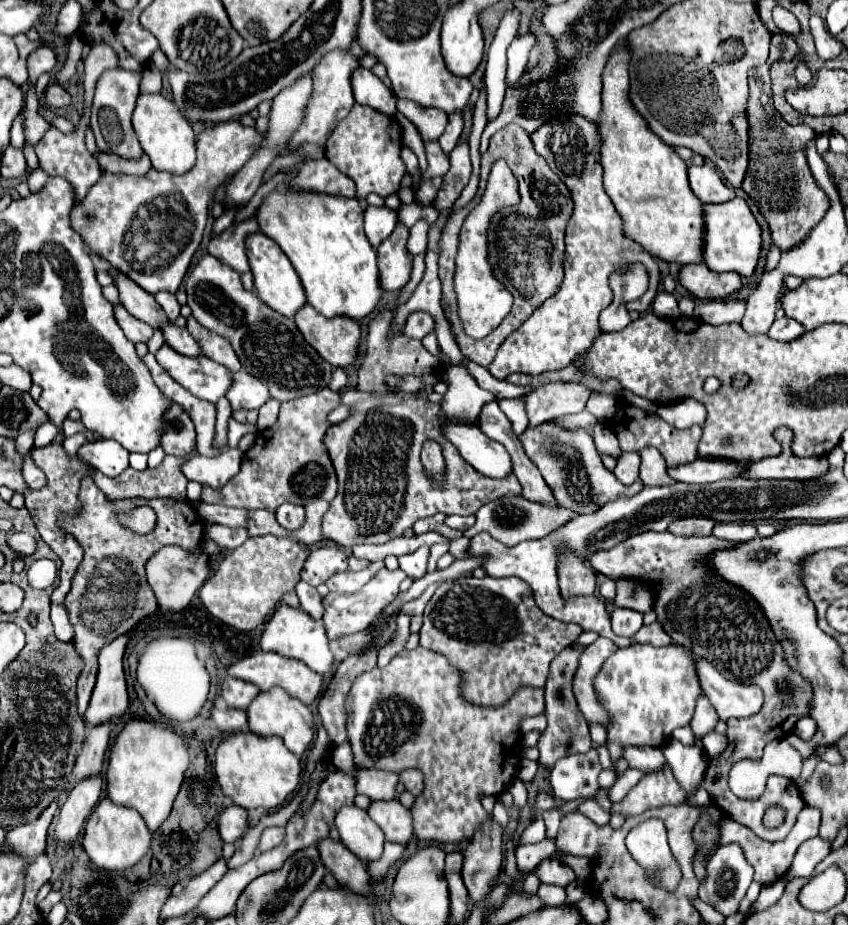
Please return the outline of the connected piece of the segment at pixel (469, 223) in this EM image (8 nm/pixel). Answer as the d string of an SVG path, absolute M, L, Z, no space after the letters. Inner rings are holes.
M496 161L492 167L492 173L488 177L488 185L482 195L482 201L470 211L468 219L462 225L462 231L460 231L460 249L462 251L458 249L458 257L456 257L454 287L456 287L456 295L458 295L458 313L460 313L460 319L464 321L466 335L472 335L478 339L492 333L512 307L512 295L504 289L504 285L490 271L486 231L488 231L488 225L490 225L494 213L498 213L504 207L512 207L516 203L518 203L516 183L504 183L502 165L498 165L498 161Z

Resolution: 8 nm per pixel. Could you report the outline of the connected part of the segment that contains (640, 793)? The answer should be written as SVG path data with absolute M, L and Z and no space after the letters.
M668 763L650 775L646 775L628 795L622 803L612 805L612 813L622 813L624 817L640 815L646 809L654 809L660 805L678 805L684 801L686 791L680 787L676 777L672 775L672 769Z

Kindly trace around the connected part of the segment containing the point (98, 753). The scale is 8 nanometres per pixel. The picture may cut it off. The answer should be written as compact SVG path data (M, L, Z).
M112 721L92 725L88 729L82 751L80 751L80 755L76 759L76 765L74 765L74 771L72 771L76 781L100 771L100 767L104 763L104 757L106 757L106 751L108 751L110 741L112 741L112 733L114 733L114 723Z

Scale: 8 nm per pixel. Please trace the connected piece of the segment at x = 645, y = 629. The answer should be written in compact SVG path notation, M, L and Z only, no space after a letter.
M654 621L652 625L642 625L642 629L634 635L636 643L648 643L654 647L662 647L662 645L670 645L672 639L666 635L666 631L660 627L658 621Z

